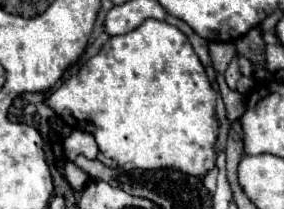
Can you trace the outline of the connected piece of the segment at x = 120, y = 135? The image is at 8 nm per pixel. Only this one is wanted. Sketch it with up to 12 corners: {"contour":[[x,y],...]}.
{"contour":[[149,18],[51,94],[121,170],[203,178],[215,90]]}

